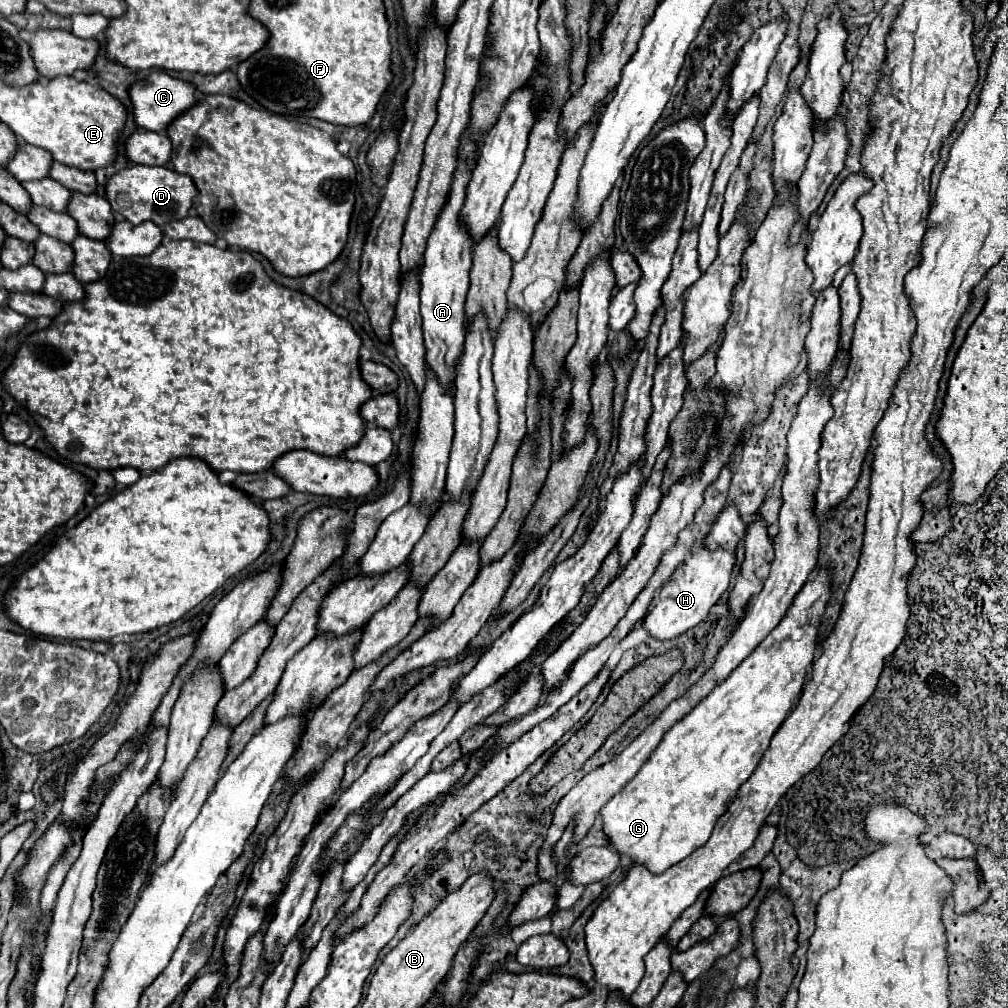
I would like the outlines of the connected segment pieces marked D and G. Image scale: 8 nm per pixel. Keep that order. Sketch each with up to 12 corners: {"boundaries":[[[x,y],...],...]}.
{"boundaries":[[[134,164],[106,184],[128,222],[190,214],[198,188],[170,166]],[[832,576],[600,814],[662,874],[710,838],[802,692]]]}

